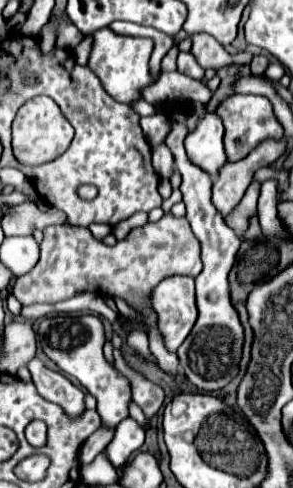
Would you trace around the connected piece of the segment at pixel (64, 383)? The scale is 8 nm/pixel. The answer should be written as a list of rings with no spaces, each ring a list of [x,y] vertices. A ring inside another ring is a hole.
[[[39,358],[29,362],[27,368],[31,372],[37,392],[45,400],[59,404],[63,412],[69,414],[69,418],[79,418],[79,414],[85,412],[85,400],[83,400],[85,394],[81,392],[81,388],[71,384],[63,374],[45,368],[45,364]]]

